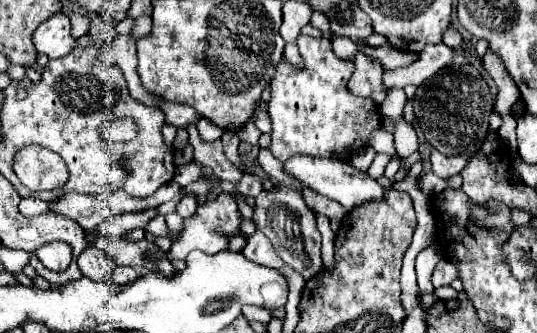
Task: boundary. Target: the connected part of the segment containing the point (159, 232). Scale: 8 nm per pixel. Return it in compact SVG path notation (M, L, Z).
M156 215L152 221L148 221L144 231L150 231L154 237L172 237L172 233L164 221L164 215Z

